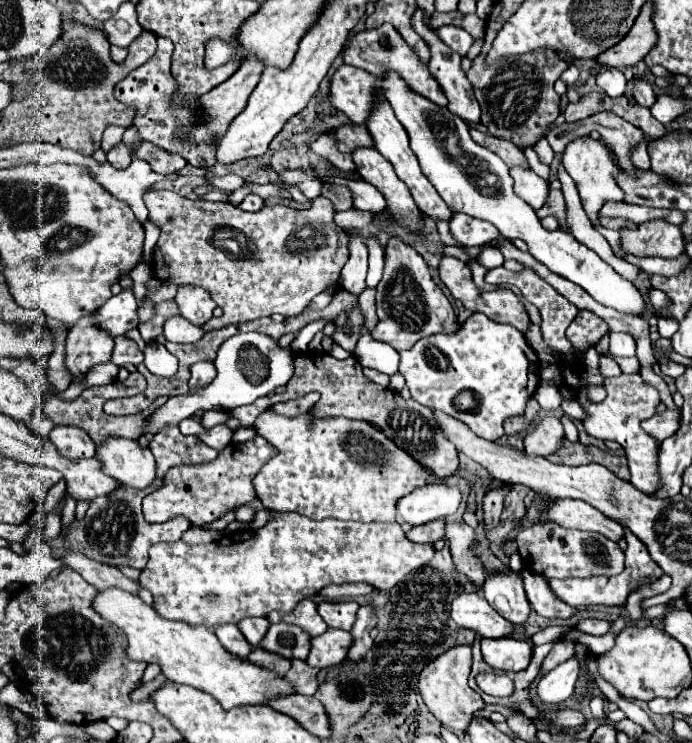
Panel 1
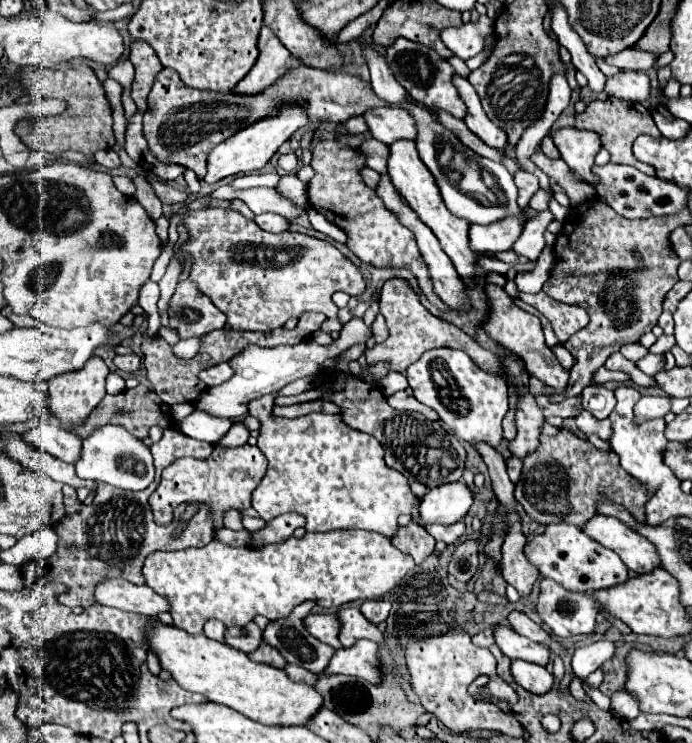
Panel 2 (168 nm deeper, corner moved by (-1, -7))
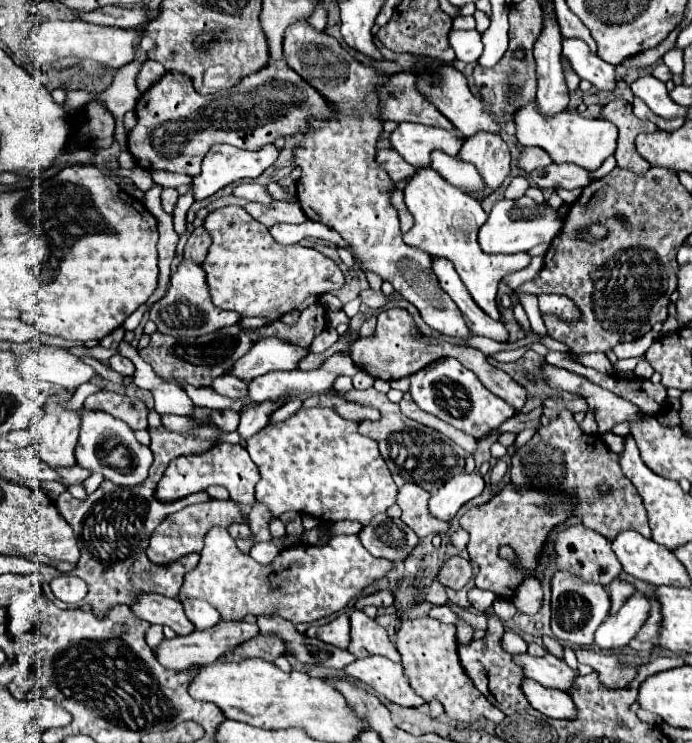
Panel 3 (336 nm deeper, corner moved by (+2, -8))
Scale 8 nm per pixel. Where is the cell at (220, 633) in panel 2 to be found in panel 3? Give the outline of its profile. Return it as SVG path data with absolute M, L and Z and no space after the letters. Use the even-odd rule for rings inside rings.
M184 599L182 601L188 619L196 625L196 629L208 629L214 627L220 621L220 613L216 607L212 607L204 599Z

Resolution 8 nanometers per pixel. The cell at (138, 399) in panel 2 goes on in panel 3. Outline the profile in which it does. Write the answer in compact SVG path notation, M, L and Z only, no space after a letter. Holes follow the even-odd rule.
M100 391L90 395L84 401L86 409L102 409L118 419L122 419L124 423L128 423L130 429L148 429L146 423L146 415L148 415L148 407L128 395L118 395L118 393L108 393L108 391Z

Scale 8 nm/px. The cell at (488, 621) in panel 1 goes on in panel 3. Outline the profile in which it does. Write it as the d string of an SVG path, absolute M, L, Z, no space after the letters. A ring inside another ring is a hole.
M514 655L514 661L518 661L518 665L524 667L524 673L528 679L534 679L536 683L540 683L546 689L558 689L564 693L570 693L574 679L576 679L576 671L570 669L562 659L554 657L554 655L546 655L546 657L534 657L534 655Z

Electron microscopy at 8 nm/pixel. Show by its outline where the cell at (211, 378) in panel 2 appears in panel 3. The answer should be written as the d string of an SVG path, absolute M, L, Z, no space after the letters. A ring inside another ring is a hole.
M262 337L250 353L234 363L230 371L238 379L252 381L258 375L266 375L270 371L292 371L310 355L310 349L302 349L292 345L290 341L278 337Z

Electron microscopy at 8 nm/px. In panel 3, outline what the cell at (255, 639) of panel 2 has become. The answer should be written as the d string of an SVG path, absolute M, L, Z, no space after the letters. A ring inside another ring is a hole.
M220 621L218 625L214 625L210 629L194 631L192 635L186 635L186 637L164 639L156 647L156 655L158 655L158 661L162 661L162 665L166 669L188 669L190 665L214 663L218 657L222 657L222 653L226 653L228 649L232 649L232 647L240 645L242 641L248 641L256 635L258 635L258 625L254 625L254 623L250 625L244 621Z

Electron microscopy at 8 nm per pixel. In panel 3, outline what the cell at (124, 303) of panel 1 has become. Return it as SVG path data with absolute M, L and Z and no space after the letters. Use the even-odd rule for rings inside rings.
M42 347L38 351L32 351L30 355L24 355L18 363L20 373L34 373L34 377L42 381L50 381L56 385L62 385L66 389L76 389L82 383L88 383L96 377L96 371L92 367L82 365L80 357L66 353L62 347Z

